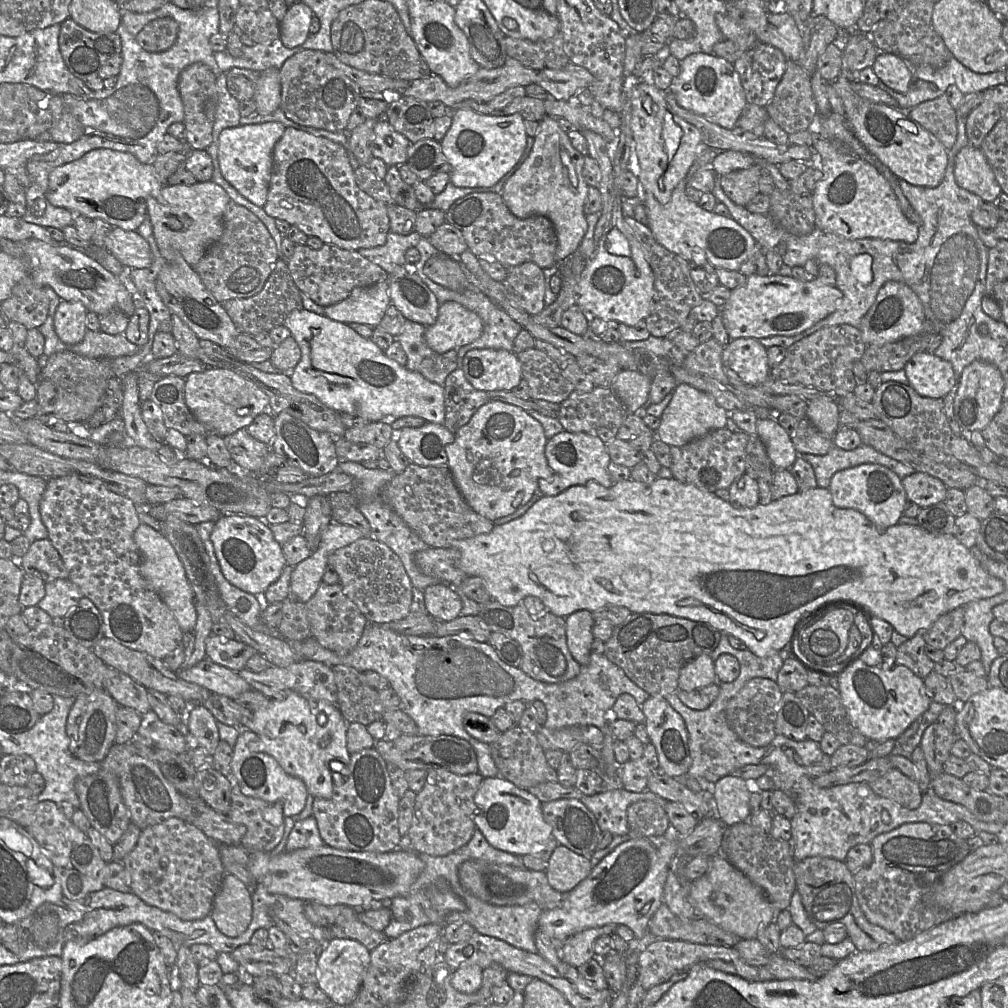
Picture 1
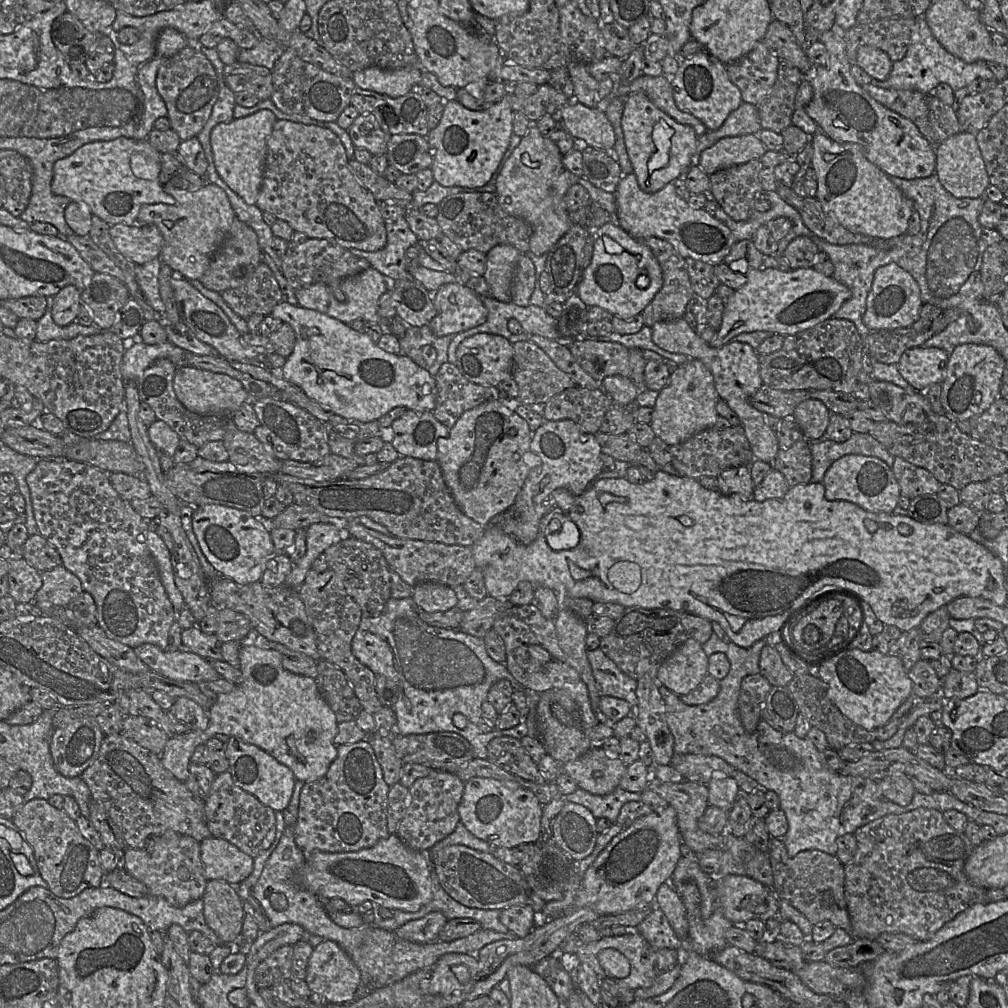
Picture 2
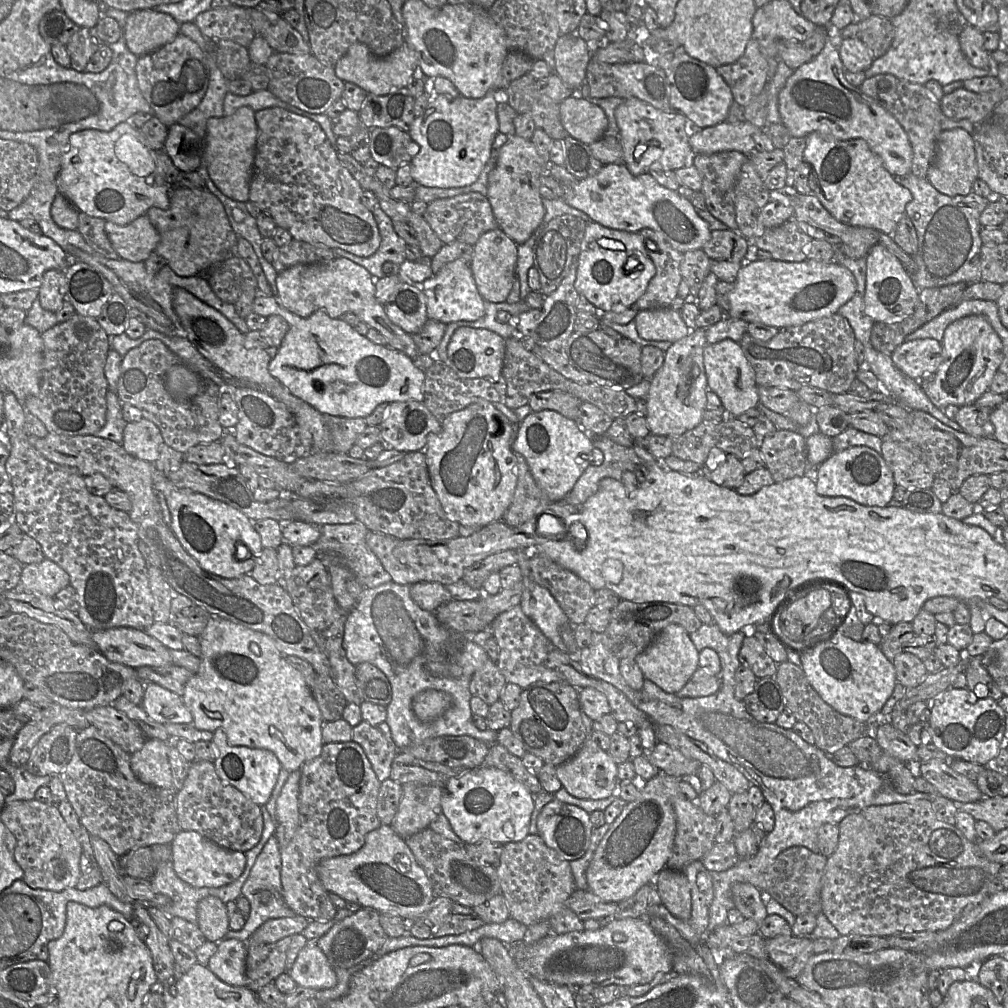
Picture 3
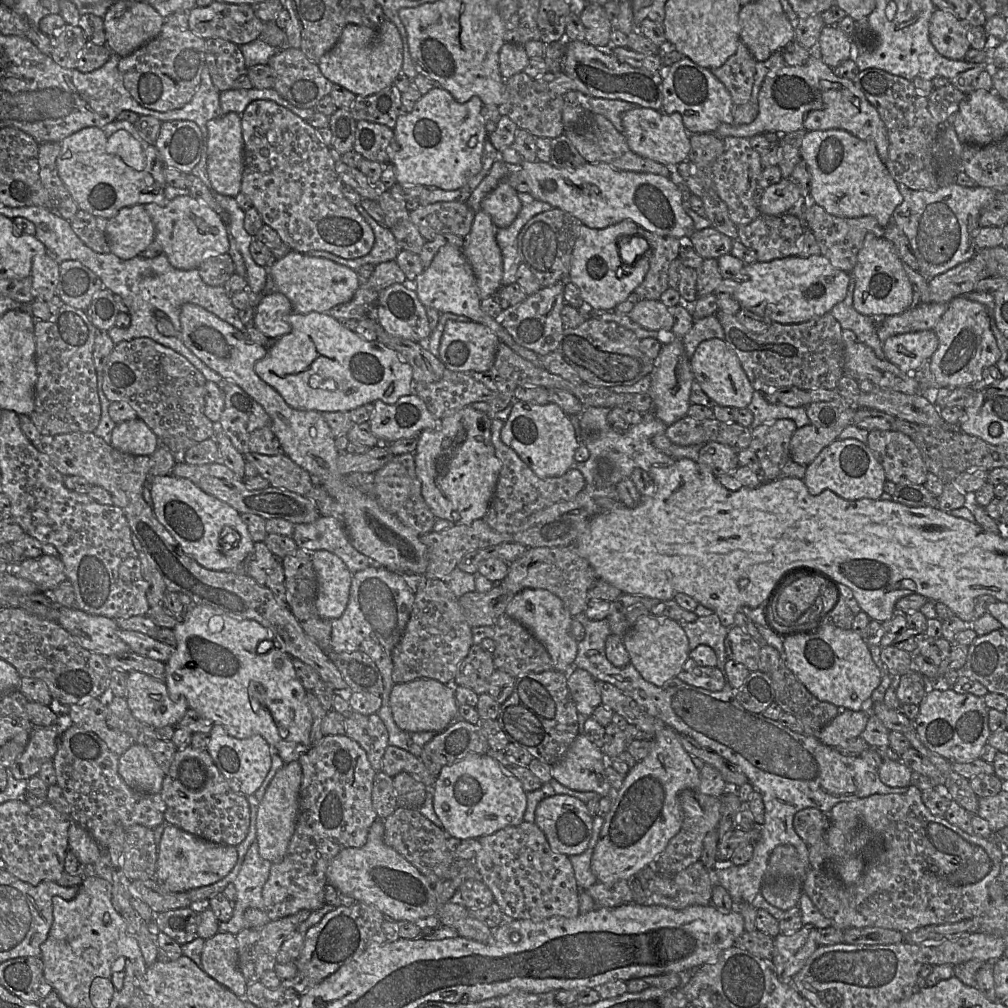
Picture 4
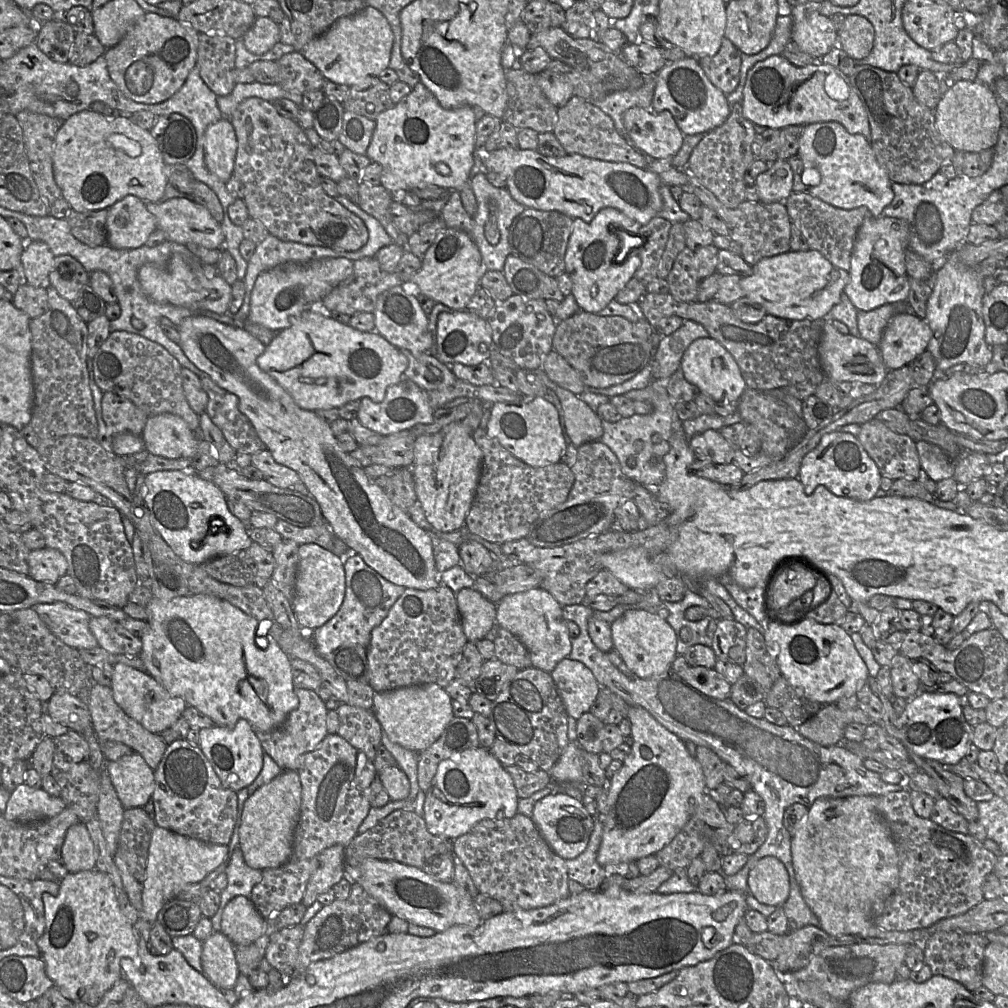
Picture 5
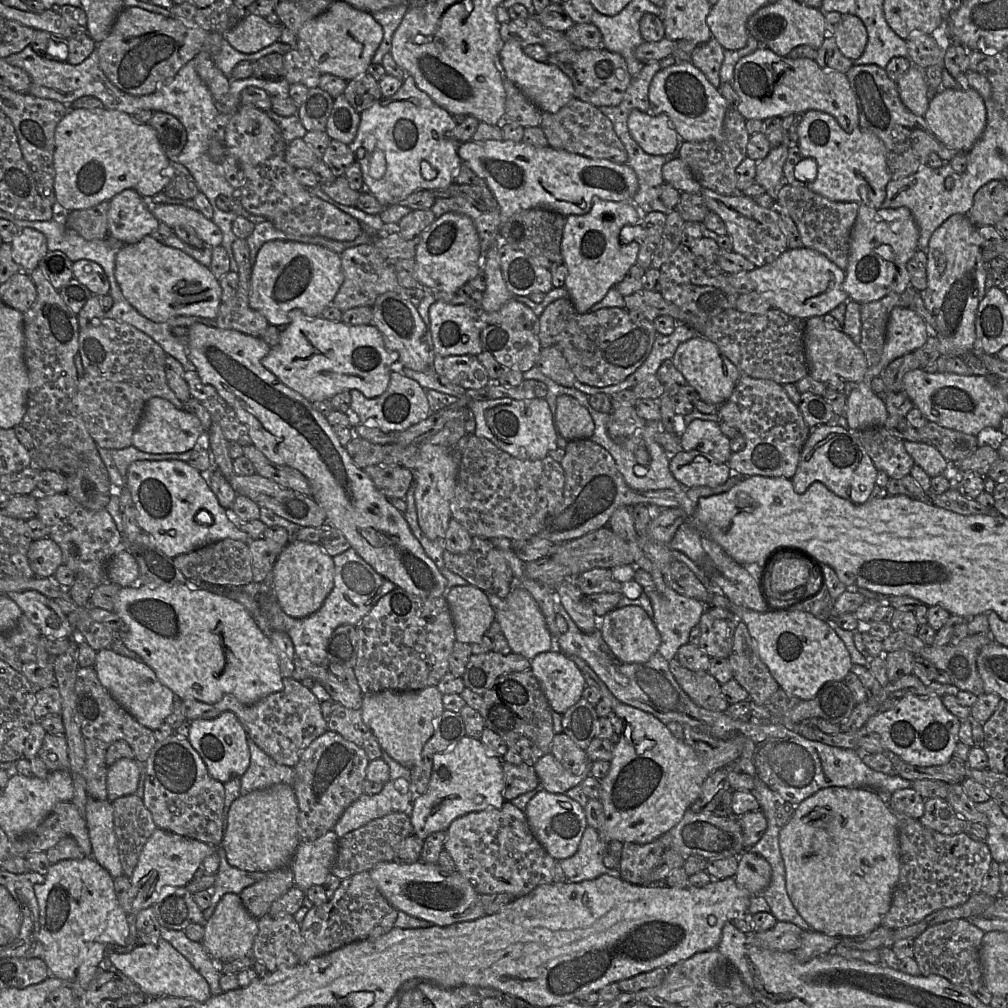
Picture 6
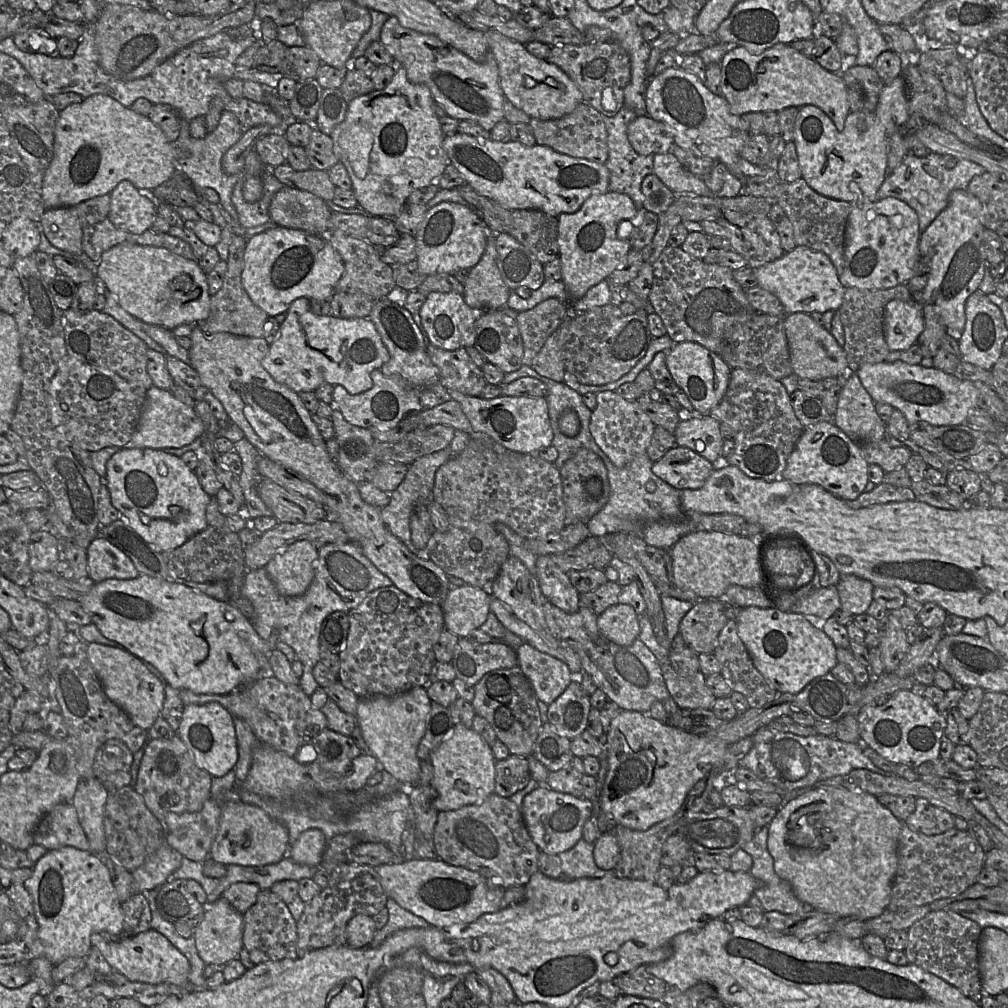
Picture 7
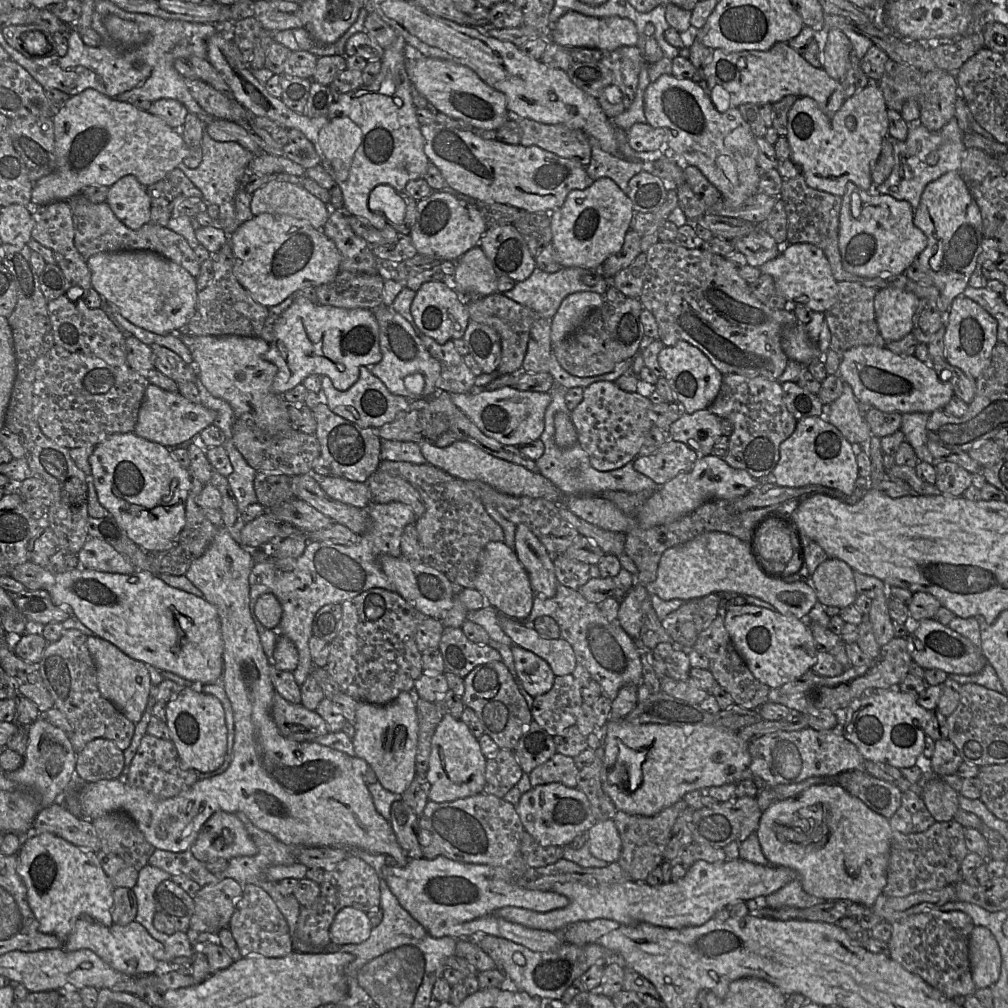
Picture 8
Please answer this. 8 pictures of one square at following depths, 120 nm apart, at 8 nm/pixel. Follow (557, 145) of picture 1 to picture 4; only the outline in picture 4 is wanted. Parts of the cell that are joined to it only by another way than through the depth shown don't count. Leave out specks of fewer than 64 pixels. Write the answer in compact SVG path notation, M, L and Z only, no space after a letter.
M502 180L481 202L481 208L498 228L511 225L522 207L518 192Z

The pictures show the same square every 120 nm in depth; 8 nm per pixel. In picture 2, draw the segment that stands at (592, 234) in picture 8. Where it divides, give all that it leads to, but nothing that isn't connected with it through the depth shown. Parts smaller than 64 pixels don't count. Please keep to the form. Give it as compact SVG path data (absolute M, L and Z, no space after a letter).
M608 222L597 230L593 255L577 285L577 295L587 307L597 306L621 319L643 312L661 289L660 265L641 240L633 238L618 223Z

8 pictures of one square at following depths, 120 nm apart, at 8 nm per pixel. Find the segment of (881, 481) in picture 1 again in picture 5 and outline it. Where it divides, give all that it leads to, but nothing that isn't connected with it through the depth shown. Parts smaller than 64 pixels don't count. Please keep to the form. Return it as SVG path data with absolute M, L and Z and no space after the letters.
M834 431L824 435L818 446L804 457L798 480L802 483L806 495L811 495L817 486L822 485L836 496L858 501L870 501L876 497L877 491L880 489L881 477L882 475L876 463L868 455L855 435Z

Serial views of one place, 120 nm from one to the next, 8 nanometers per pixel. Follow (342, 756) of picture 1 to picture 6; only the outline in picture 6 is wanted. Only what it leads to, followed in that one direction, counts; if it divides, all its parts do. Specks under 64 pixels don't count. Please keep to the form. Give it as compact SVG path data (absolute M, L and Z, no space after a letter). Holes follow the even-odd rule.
M185 583L148 587L121 587L114 612L122 619L127 632L120 639L137 653L162 684L180 699L193 699L213 704L231 695L241 703L252 705L283 688L283 677L275 646L260 629L253 615L238 601L209 589L192 588ZM120 759L107 771L108 800L135 794L140 779L140 768L136 759Z

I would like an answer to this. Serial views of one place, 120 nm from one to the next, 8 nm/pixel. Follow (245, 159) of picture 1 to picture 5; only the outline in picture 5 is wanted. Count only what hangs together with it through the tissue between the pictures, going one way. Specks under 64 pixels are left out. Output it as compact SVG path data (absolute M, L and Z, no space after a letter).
M228 117L207 127L204 143L205 165L224 183L233 175L236 152L237 138Z

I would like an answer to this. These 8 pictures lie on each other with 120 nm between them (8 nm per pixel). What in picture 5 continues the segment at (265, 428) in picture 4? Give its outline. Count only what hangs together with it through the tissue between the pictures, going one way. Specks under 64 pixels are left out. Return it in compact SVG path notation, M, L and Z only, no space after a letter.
M199 376L208 395L206 413L236 452L254 454L266 449L252 423L239 409L238 397L217 385L210 377Z

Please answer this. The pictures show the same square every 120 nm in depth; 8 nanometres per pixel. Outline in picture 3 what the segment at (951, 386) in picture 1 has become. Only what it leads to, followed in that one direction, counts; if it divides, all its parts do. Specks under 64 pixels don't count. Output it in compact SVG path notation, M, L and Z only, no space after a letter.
M926 338L905 341L890 355L896 367L909 378L921 381L927 374L935 374L942 362L942 342Z

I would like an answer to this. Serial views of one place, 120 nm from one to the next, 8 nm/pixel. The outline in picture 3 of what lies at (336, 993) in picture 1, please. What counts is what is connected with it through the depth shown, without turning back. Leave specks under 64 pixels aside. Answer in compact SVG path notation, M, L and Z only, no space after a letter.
M308 941L286 972L297 985L306 988L324 990L338 984L335 968L313 941Z

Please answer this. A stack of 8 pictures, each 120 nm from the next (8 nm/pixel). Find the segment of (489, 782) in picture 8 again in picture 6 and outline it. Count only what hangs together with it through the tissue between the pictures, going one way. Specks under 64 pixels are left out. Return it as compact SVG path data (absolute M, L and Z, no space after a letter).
M502 761L502 771L504 775L503 797L506 801L532 791L540 784L534 767L525 762L512 765Z

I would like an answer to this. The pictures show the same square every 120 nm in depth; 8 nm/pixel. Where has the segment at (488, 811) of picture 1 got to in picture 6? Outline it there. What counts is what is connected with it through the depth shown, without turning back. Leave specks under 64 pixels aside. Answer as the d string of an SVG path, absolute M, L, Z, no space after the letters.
M468 736L463 737L448 751L433 756L433 768L428 788L413 802L411 824L416 836L424 840L432 833L446 832L455 819L465 814L501 808L506 801L503 797L503 788L502 760L489 751L480 740Z

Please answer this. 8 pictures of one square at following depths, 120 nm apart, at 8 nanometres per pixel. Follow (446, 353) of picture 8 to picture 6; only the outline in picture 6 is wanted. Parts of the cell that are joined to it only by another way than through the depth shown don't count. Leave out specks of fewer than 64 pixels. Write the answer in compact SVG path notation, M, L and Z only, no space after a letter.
M473 355L441 356L433 358L433 368L451 383L465 389L480 390L490 385L485 368Z

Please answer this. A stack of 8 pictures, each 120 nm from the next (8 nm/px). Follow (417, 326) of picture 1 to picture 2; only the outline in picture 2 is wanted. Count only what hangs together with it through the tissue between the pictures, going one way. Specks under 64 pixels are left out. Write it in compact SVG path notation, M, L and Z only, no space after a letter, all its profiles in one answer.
M428 325L407 326L399 337L401 353L435 377L442 364L448 362L448 347L454 336L438 337Z

